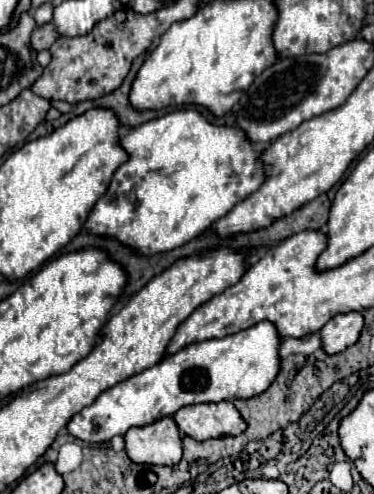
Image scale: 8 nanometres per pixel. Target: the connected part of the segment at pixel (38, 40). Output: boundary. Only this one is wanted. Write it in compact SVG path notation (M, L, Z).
M47 23L47 25L37 27L37 29L33 31L33 35L31 35L31 47L39 53L39 51L43 51L43 49L49 49L51 43L53 43L57 37L59 37L59 35L57 35L53 23Z

